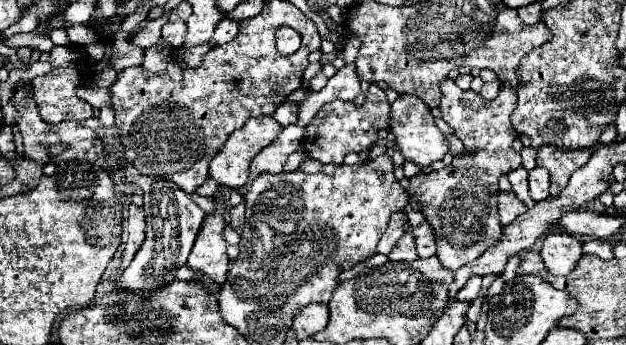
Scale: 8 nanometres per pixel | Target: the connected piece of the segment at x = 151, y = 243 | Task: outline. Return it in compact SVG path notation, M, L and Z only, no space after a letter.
M129 163L123 165L123 175L129 183L135 183L143 189L143 209L147 217L147 235L137 251L135 259L129 263L129 267L123 271L121 279L117 281L117 287L123 287L127 291L155 291L157 287L163 287L165 283L175 279L175 271L185 265L191 247L195 243L195 237L205 221L205 211L201 211L193 201L191 195L181 191L175 183L169 183L167 179L153 179L141 175L135 167Z

